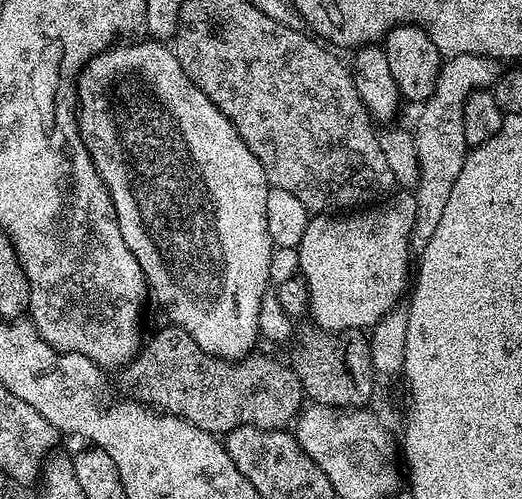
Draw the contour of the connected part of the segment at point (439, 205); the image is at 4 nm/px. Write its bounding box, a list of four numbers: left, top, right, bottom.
[410,54,503,254]

